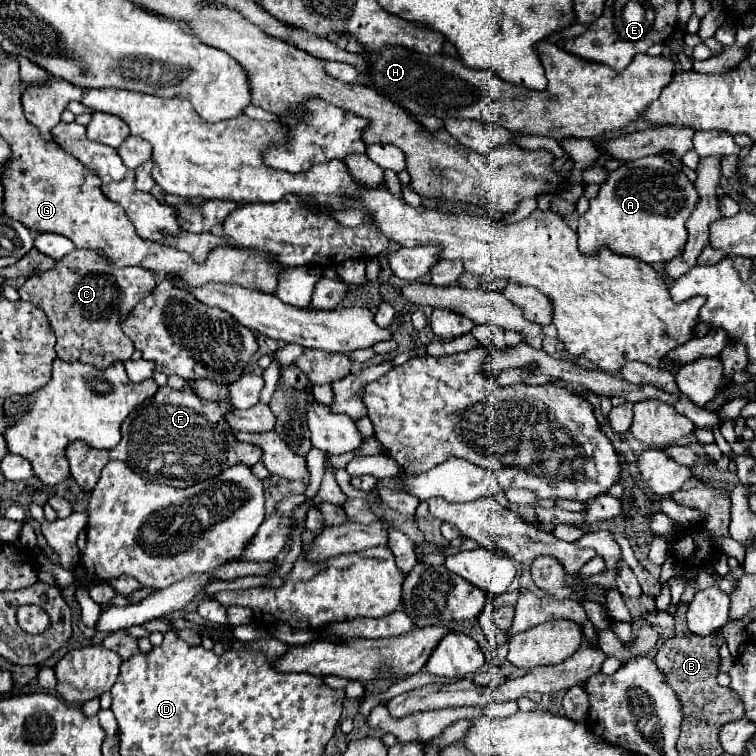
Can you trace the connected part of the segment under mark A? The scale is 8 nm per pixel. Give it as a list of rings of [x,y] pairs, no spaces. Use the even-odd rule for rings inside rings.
[[[644,156],[638,160],[624,162],[618,170],[608,174],[608,180],[600,184],[600,192],[596,198],[590,200],[590,208],[586,214],[580,216],[578,222],[578,246],[580,252],[592,254],[600,246],[608,246],[616,254],[634,256],[646,264],[664,264],[682,254],[686,242],[688,242],[688,230],[686,220],[694,212],[698,204],[698,192],[694,182],[688,180],[688,176],[674,168],[666,158],[662,156]]]

